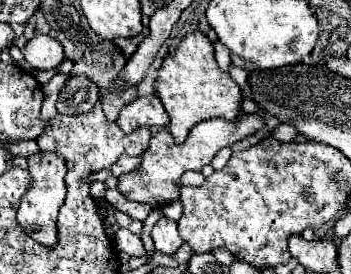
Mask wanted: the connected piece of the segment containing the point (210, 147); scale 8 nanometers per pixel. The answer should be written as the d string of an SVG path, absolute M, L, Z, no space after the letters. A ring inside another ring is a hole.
M243 113L241 117L237 117L237 121L209 119L209 121L197 123L181 145L177 145L173 141L169 131L159 131L157 135L151 137L151 143L149 143L147 151L143 153L143 163L139 165L139 169L119 177L119 191L131 201L163 207L165 203L179 199L177 181L185 171L201 171L205 165L211 163L211 159L219 153L219 149L229 147L235 141L241 141L245 137L257 133L263 127L265 127L265 121L259 113Z

